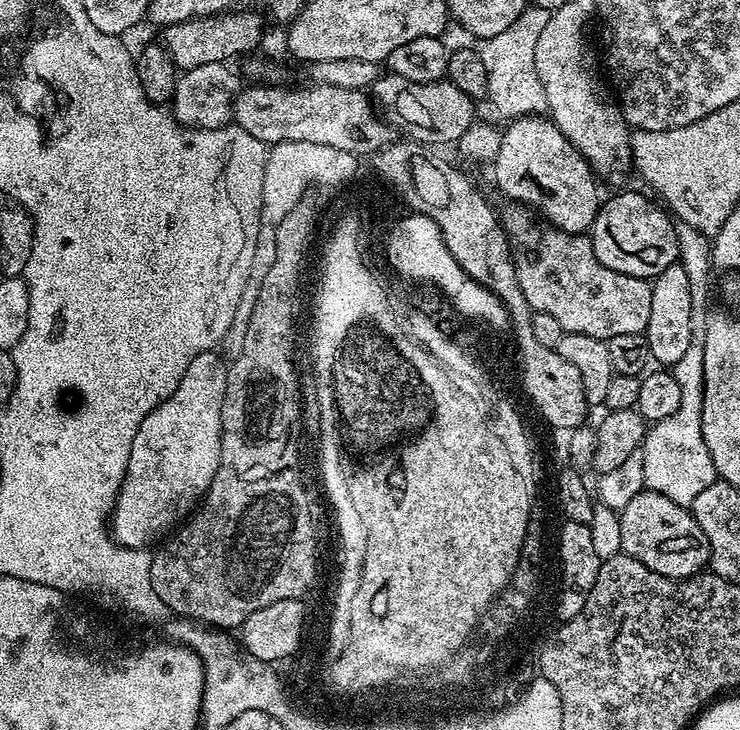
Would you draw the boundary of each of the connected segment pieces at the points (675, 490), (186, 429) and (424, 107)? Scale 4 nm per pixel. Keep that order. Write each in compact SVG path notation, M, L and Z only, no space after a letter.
M703 387L680 389L680 405L670 418L655 421L647 429L642 449L645 458L644 487L649 492L657 492L670 502L691 506L694 498L706 490L706 486L717 483L716 467L706 450L702 438L702 406L704 405Z
M215 351L198 354L190 362L186 374L182 374L182 382L178 382L174 394L170 394L170 398L161 402L153 412L146 414L138 426L134 446L130 446L130 462L126 466L124 481L110 517L111 531L119 544L147 549L151 540L158 539L168 527L171 529L179 525L203 499L220 465L222 402L227 377L228 365Z
M384 74L372 85L370 92L377 101L380 99L386 107L393 108L410 127L417 128L425 136L425 141L441 140L444 144L451 140L452 143L459 142L462 134L466 134L466 130L470 130L470 126L478 120L477 101L462 94L462 90L458 90L458 86L454 86L446 78L419 84L395 74Z

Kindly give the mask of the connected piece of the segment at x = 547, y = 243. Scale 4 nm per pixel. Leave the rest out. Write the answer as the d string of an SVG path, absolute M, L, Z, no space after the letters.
M508 206L504 214L502 212L502 227L505 236L513 245L516 244L526 251L518 256L516 273L518 282L522 286L522 294L526 296L526 302L533 312L550 314L550 318L558 321L565 333L574 335L588 335L590 338L609 341L618 334L638 334L646 330L650 322L650 300L652 298L651 283L642 278L634 278L622 274L618 270L610 270L598 262L594 254L592 237L579 232L564 232L560 228L553 228L539 224L541 221L527 207Z

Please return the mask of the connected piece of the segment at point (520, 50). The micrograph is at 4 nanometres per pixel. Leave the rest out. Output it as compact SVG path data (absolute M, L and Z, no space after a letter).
M529 6L513 24L502 30L502 34L479 41L480 61L486 68L488 79L487 99L492 100L493 106L507 118L538 116L548 111L546 90L542 90L538 70L534 70L534 46L538 46L538 38L546 27L549 15L547 8Z

